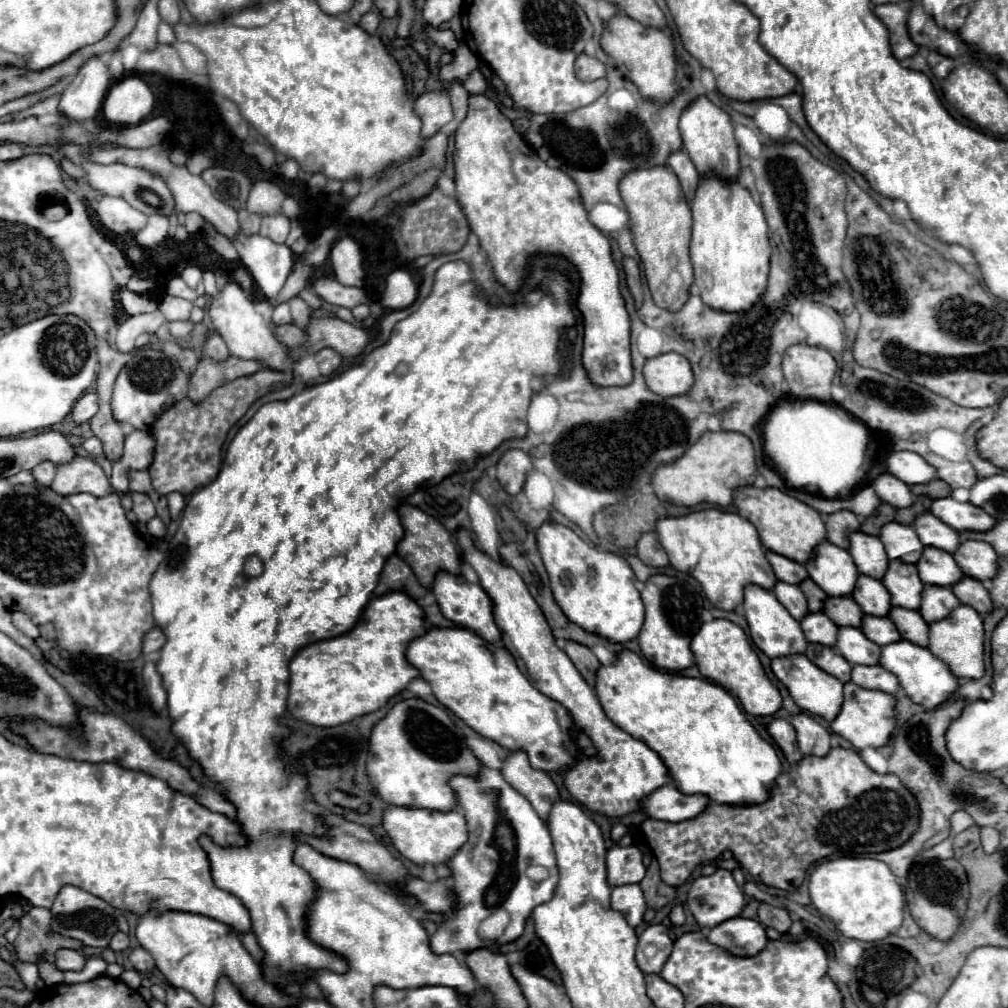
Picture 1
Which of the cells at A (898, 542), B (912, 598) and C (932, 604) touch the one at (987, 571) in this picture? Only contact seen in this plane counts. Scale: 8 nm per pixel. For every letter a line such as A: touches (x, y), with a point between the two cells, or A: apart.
A: apart
B: apart
C: apart

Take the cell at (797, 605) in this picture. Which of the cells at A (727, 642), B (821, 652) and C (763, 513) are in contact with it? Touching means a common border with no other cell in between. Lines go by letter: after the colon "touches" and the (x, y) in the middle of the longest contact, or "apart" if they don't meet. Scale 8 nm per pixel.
A: apart
B: apart
C: apart

